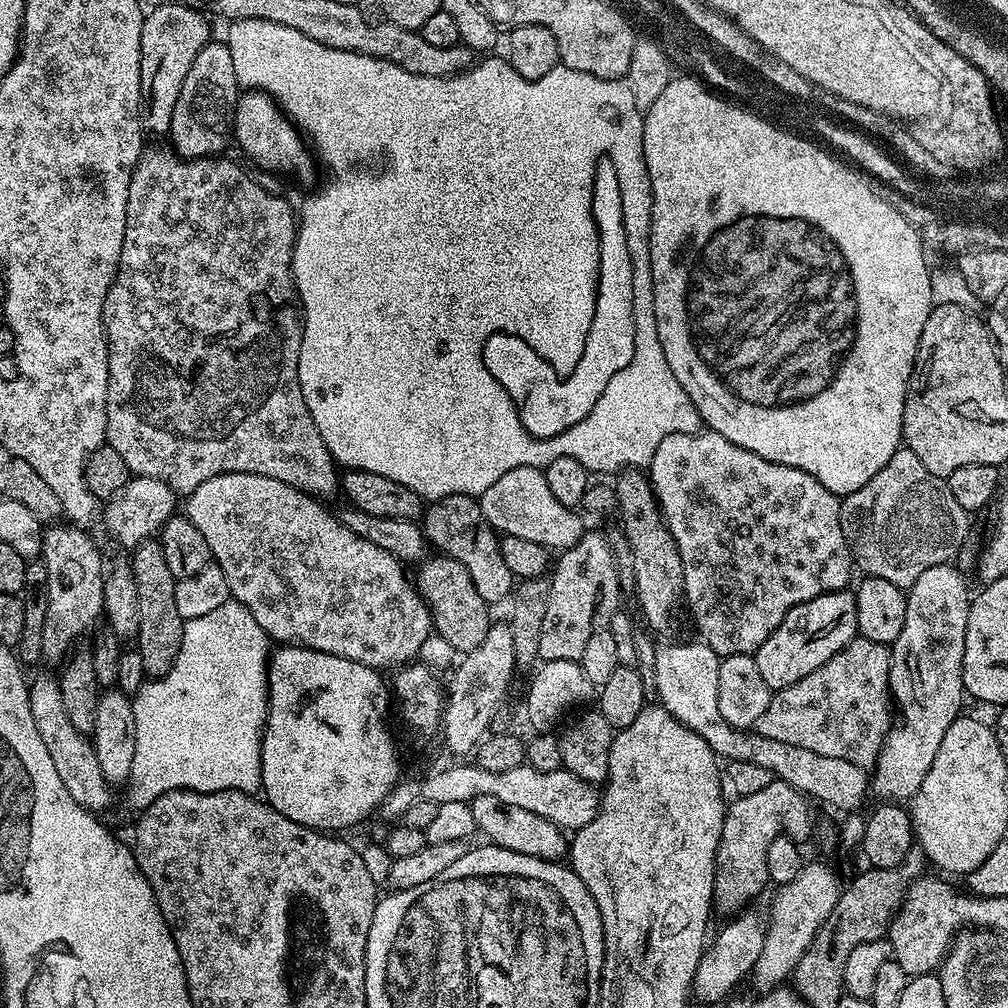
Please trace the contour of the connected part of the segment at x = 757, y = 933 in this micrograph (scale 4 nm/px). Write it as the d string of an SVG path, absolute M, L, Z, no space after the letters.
M741 911L733 915L732 920L720 933L713 935L710 940L710 947L705 951L704 956L698 962L698 970L692 979L691 995L696 996L704 1004L716 1004L727 1001L730 993L740 984L740 979L747 977L756 965L758 954L762 952L764 941L764 930L766 927L766 916L762 911L748 912Z

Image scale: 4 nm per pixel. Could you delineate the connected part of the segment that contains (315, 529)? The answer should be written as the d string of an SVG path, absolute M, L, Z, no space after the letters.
M223 472L220 476L202 482L202 486L198 486L198 490L187 493L186 500L188 500L188 509L186 509L188 520L194 522L194 526L198 526L198 530L201 532L202 538L206 538L206 546L210 546L215 567L220 568L222 574L226 574L231 599L246 606L246 610L250 610L250 614L254 614L254 622L258 622L258 626L262 626L262 630L273 641L280 640L276 642L284 646L296 645L326 654L334 654L338 658L350 658L350 662L358 662L362 666L370 666L377 670L385 670L384 668L392 670L397 666L415 661L419 657L416 655L423 650L428 635L430 637L433 635L432 615L428 604L420 597L409 573L408 576L404 573L405 565L394 554L374 546L374 542L370 542L366 538L358 538L354 534L354 530L350 530L340 521L339 515L332 513L331 516L320 505L323 503L317 497L309 496L307 492L300 492L286 482L278 482L278 478L266 478L262 474Z

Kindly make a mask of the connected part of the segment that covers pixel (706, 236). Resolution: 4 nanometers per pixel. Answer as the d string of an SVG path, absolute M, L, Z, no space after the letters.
M677 75L666 86L666 90L662 90L661 96L654 101L654 106L650 106L643 113L644 161L652 187L652 232L648 235L648 249L650 250L650 266L652 267L654 318L658 326L658 342L662 342L662 350L666 354L666 362L670 362L670 370L674 370L674 378L678 378L678 382L686 390L690 402L698 410L701 421L711 431L722 434L722 438L734 442L734 446L738 446L742 450L750 450L754 454L758 454L758 458L766 458L770 462L782 466L794 466L798 470L818 478L818 482L822 482L822 486L826 486L826 490L830 490L834 495L847 498L852 493L865 488L870 482L870 478L874 478L874 474L878 474L878 470L882 470L882 466L886 466L886 462L890 462L890 458L894 458L894 454L902 446L904 434L902 414L906 406L908 383L912 377L914 362L916 361L916 347L922 338L926 318L930 318L934 307L930 298L930 278L928 277L930 264L924 261L923 246L925 247L925 245L922 243L922 237L916 228L910 226L910 222L906 222L906 218L902 218L902 214L898 214L898 210L894 210L894 206L887 204L876 192L875 187L871 183L868 185L863 180L863 178L865 179L863 175L860 175L861 177L855 176L846 165L839 164L831 156L831 151L822 147L820 151L816 152L820 146L808 148L808 144L800 144L800 140L780 136L780 132L772 132L772 128L764 128L761 120L752 120L751 114L744 116L740 112L732 112L732 108L724 108L724 104L716 104L716 100L710 98L711 94L712 92L708 88L704 89L698 81L691 80L688 76Z

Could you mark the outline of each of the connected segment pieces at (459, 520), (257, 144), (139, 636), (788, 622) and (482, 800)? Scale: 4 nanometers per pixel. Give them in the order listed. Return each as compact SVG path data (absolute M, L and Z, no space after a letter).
M454 494L431 501L424 509L422 527L429 545L437 553L462 562L462 566L470 570L470 578L474 578L478 594L482 594L482 598L489 606L496 606L503 600L505 603L512 596L514 578L506 562L502 562L501 537L496 529L490 526L490 522L486 522L477 497Z
M248 90L241 95L236 102L231 131L234 133L235 143L236 140L240 143L241 150L258 167L265 168L268 172L289 172L300 180L308 180L316 172L317 165L314 163L313 153L300 129L284 115L280 105L265 92Z
M149 538L138 545L131 553L130 563L134 580L137 582L138 603L142 617L138 621L134 644L142 654L145 677L159 678L170 670L182 646L185 620L182 614L178 614L178 606L174 603L174 586L177 580L174 574L170 574L170 566L166 566L166 554L162 552L159 539Z
M848 590L827 592L794 606L772 631L770 638L766 638L766 642L762 642L762 646L754 653L766 686L779 690L806 678L806 674L814 674L822 662L830 662L838 650L856 639L857 626L856 598Z
M482 794L470 803L477 833L481 837L484 835L489 845L502 850L514 850L514 854L526 854L553 862L563 861L569 855L570 840L565 829L542 818L542 814L534 814L531 810L518 810L518 806L505 806L501 800L490 794Z

